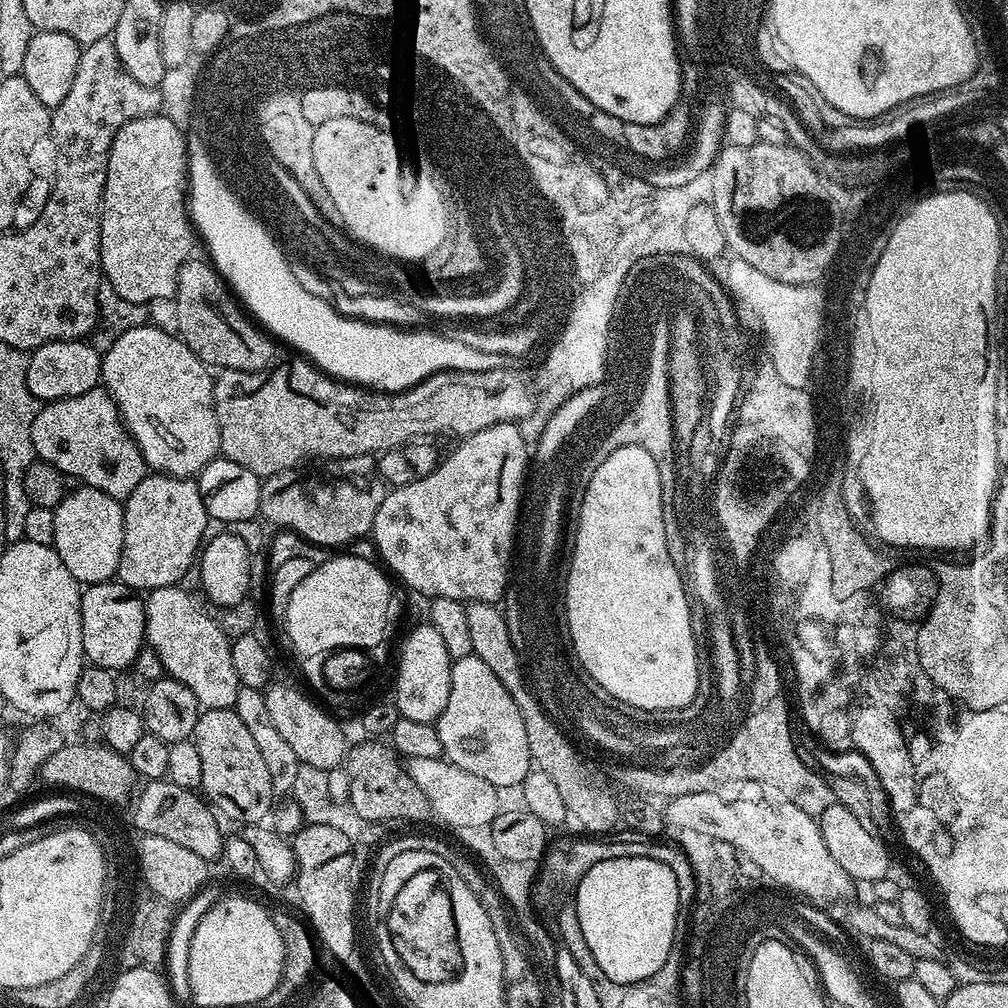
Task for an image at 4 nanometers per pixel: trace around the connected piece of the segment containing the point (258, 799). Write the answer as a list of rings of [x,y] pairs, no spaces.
[[[235,707],[226,709],[203,709],[198,718],[198,726],[194,726],[194,734],[192,735],[191,741],[192,745],[194,745],[198,750],[198,759],[202,761],[202,782],[200,783],[200,788],[202,789],[203,795],[206,797],[208,804],[211,805],[211,807],[215,809],[224,820],[225,818],[228,820],[237,820],[237,825],[243,826],[246,824],[261,823],[261,821],[265,819],[263,816],[266,815],[267,812],[269,815],[274,808],[274,799],[272,800],[272,798],[274,798],[274,791],[271,786],[270,773],[266,768],[265,759],[262,758],[261,751],[258,750],[257,743],[254,742],[253,735],[250,734],[245,723],[242,722],[242,719],[240,719],[236,713]]]

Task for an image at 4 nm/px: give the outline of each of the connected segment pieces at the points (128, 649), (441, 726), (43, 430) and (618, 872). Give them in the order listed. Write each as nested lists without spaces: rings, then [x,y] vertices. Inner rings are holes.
[[[119,582],[89,584],[80,597],[80,617],[82,618],[82,646],[89,665],[119,670],[131,669],[136,657],[145,647],[147,614],[145,601],[138,598],[133,589]]]
[[[475,658],[457,659],[452,666],[452,685],[446,710],[442,710],[435,723],[447,761],[459,765],[460,756],[480,760],[479,776],[499,790],[504,788],[503,784],[508,788],[523,785],[533,767],[524,719],[518,706],[508,704],[509,696],[486,662]],[[500,696],[504,696],[504,700],[500,700]]]
[[[100,386],[74,398],[45,403],[34,418],[32,445],[39,459],[50,462],[65,477],[77,476],[81,485],[102,490],[121,502],[150,472],[144,455],[124,427],[116,401]]]
[[[610,858],[606,862],[598,862],[598,866],[590,866],[590,870],[582,878],[582,882],[576,887],[574,893],[574,911],[581,922],[582,934],[585,935],[586,943],[590,946],[590,951],[594,954],[598,964],[602,968],[602,974],[606,979],[612,980],[614,983],[620,984],[637,984],[640,980],[645,980],[654,975],[657,970],[664,964],[669,963],[672,952],[672,943],[676,940],[676,915],[682,911],[682,905],[678,897],[674,893],[678,890],[678,882],[674,878],[674,874],[670,870],[670,866],[666,866],[662,862],[654,862],[654,858]]]

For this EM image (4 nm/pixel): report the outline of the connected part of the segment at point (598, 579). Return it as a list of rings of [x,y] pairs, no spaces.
[[[622,446],[594,470],[585,496],[581,499],[578,507],[580,521],[576,524],[576,545],[570,548],[573,562],[569,565],[571,587],[567,588],[569,603],[566,605],[566,610],[568,611],[574,650],[582,664],[586,666],[590,678],[594,678],[594,682],[598,682],[598,686],[605,694],[624,706],[636,706],[642,710],[671,713],[675,709],[684,708],[696,697],[702,673],[700,673],[700,660],[696,657],[696,636],[692,633],[692,612],[688,609],[687,598],[684,597],[686,589],[682,582],[682,572],[681,569],[676,568],[668,553],[670,532],[663,524],[664,504],[658,504],[658,500],[666,500],[666,498],[658,498],[658,496],[666,496],[666,494],[658,494],[658,490],[664,490],[658,478],[658,466],[654,462],[654,458],[650,458],[650,454],[646,450],[642,450],[642,446]]]

